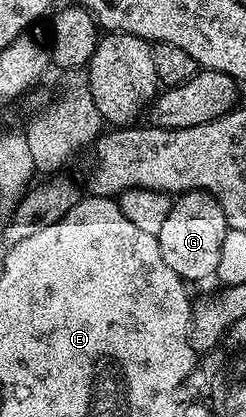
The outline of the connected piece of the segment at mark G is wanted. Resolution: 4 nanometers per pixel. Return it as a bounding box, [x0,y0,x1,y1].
[157,190,228,283]

